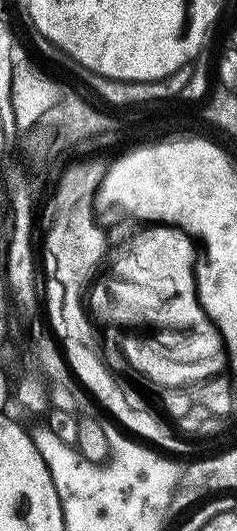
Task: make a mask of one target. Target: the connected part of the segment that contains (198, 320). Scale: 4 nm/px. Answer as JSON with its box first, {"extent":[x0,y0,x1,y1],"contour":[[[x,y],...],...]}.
{"extent":[87,276,206,332],"contour":[[[161,276],[161,296],[139,284],[115,284],[111,278],[103,280],[99,288],[91,288],[87,294],[87,306],[98,323],[106,322],[109,328],[137,328],[133,326],[154,326],[157,332],[173,330],[193,330],[206,325],[205,310],[197,299],[197,288],[191,288],[191,296],[181,292],[181,288]]]}

